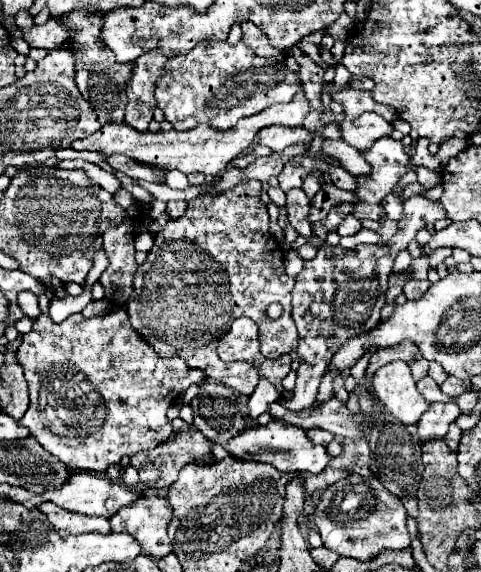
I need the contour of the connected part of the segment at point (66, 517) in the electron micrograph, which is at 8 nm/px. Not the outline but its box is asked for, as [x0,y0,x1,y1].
[38,503,110,537]

